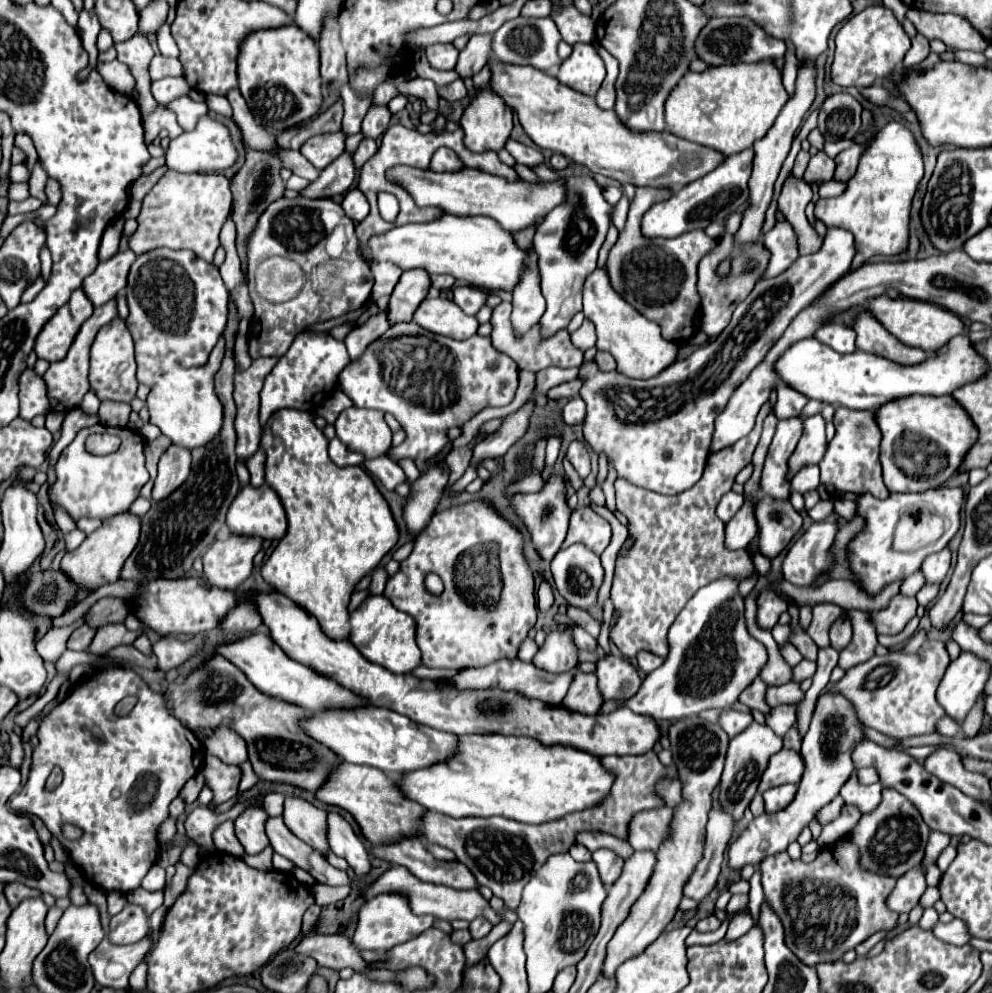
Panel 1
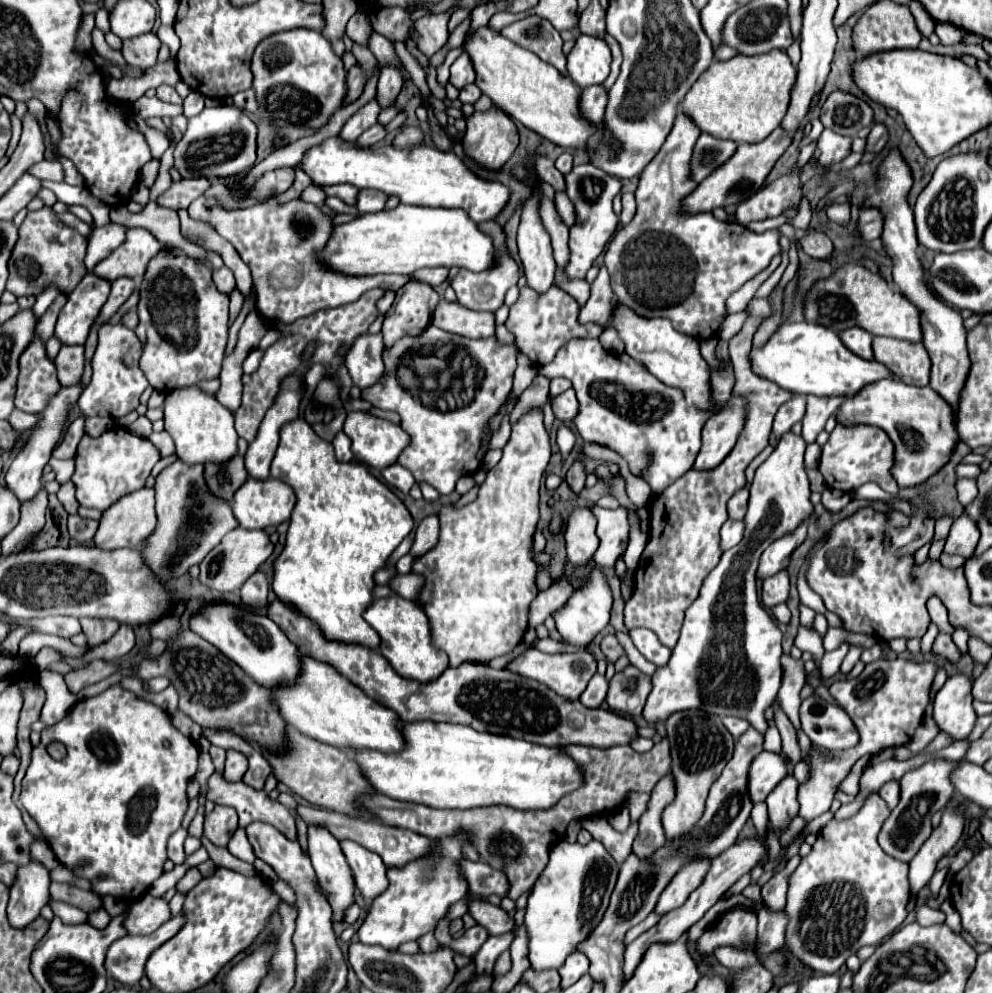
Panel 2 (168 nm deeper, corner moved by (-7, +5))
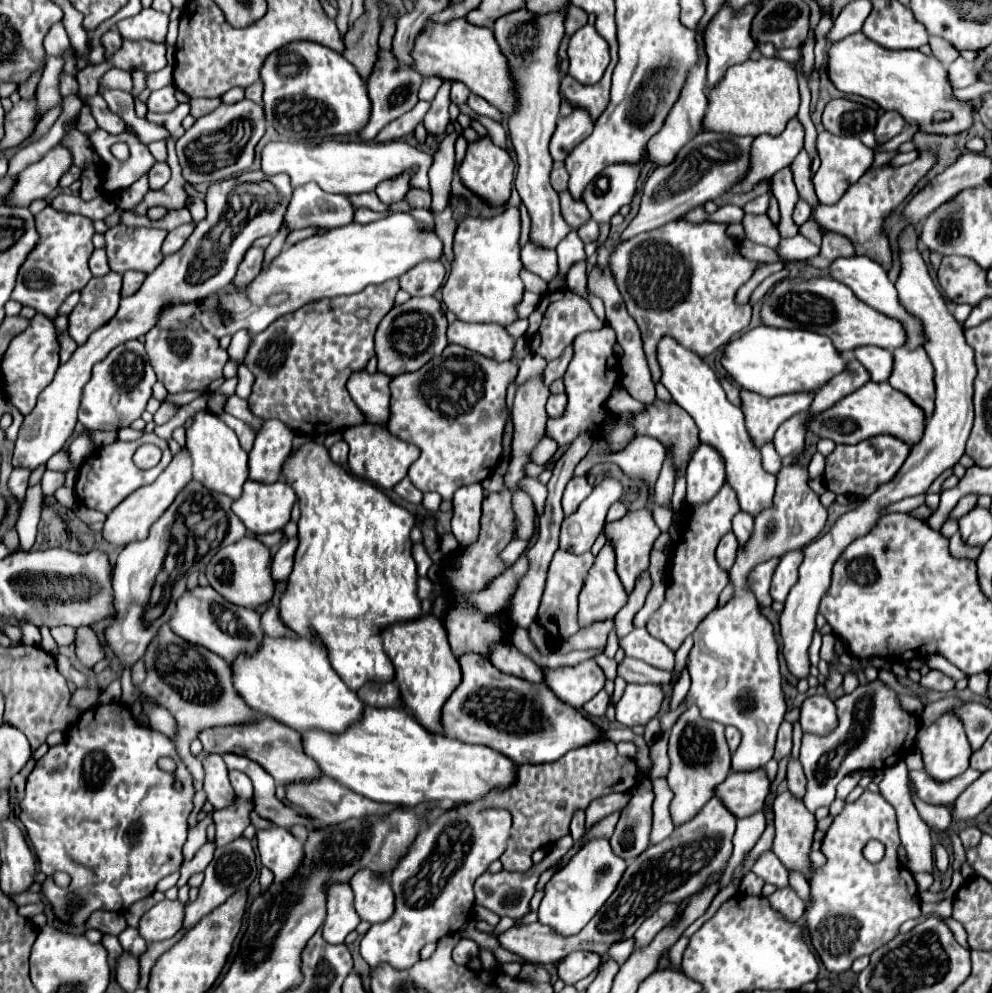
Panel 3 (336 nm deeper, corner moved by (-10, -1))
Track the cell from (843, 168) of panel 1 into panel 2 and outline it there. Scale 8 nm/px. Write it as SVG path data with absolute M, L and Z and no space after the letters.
M874 124L874 126L872 126L872 132L870 132L868 138L866 138L866 148L864 148L864 152L866 152L866 154L878 154L878 152L884 148L886 140L888 140L886 126Z

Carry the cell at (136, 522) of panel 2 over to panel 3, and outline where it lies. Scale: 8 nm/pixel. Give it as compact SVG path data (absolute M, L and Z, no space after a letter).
M181 448L171 464L157 476L157 480L149 486L143 486L139 490L135 490L129 498L125 498L109 516L107 516L107 522L105 522L105 528L103 528L103 534L105 534L105 540L117 544L117 546L125 546L129 544L129 540L143 540L145 536L149 536L149 528L153 526L153 522L157 522L165 508L169 508L175 500L175 496L193 480L191 476L191 458L189 458L189 452L185 448Z

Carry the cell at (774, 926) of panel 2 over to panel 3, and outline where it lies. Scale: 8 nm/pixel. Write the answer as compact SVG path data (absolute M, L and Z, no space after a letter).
M791 886L779 888L775 894L769 896L769 900L773 908L777 908L789 920L799 920L805 912L805 902L797 896L797 892Z

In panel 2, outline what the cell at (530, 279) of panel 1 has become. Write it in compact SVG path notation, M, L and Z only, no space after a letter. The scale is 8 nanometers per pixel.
M530 196L522 208L518 250L526 276L526 286L530 286L536 294L544 294L554 284L556 262L552 256L550 236L546 234L538 218L538 200L534 196Z

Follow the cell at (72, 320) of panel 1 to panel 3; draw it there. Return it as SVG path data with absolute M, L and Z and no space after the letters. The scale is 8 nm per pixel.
M109 272L101 278L91 278L81 290L81 300L69 314L69 334L77 344L83 344L91 332L107 324L119 308L121 274Z

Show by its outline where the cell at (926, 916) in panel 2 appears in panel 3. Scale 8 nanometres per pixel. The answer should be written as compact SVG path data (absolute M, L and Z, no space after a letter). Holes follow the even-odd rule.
M865 790L861 798L853 804L845 804L841 814L835 816L831 828L826 832L821 852L827 856L827 864L823 868L813 868L813 880L811 880L811 906L807 906L805 920L811 934L811 942L823 962L823 966L831 974L841 974L851 968L853 960L865 954L875 952L879 946L887 944L899 934L899 928L903 922L911 919L921 919L922 912L919 906L919 890L917 882L913 880L913 874L899 864L897 860L897 846L901 846L899 832L897 832L897 816L895 808L875 792ZM871 840L879 840L885 846L885 856L881 862L871 864L863 856L863 846Z

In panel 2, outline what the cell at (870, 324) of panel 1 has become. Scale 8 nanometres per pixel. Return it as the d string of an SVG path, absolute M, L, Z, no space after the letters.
M874 336L874 358L888 366L892 374L914 386L926 386L930 378L930 358L924 344L912 344L906 340L894 340L886 336Z

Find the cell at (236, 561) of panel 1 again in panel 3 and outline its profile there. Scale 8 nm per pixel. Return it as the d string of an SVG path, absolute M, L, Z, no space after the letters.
M245 536L235 544L221 548L221 552L217 552L207 564L205 574L209 584L225 600L243 608L257 608L261 604L267 604L275 592L275 580L271 578L271 552L253 536Z

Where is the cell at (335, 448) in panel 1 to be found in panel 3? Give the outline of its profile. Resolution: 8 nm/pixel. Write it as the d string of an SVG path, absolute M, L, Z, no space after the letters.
M343 440L335 442L335 444L329 448L329 454L331 454L333 462L337 462L337 464L341 464L341 466L347 462L347 452L349 452L349 448L347 448L347 444L345 444Z

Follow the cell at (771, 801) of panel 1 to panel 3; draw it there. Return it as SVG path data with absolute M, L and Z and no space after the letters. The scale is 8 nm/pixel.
M783 792L777 796L777 800L773 804L773 812L775 812L775 828L777 828L773 852L777 854L777 858L783 862L783 866L789 872L799 872L805 876L805 880L811 880L813 864L809 860L809 852L811 852L811 844L813 844L813 834L817 830L815 814L807 812L803 802L797 800L791 792Z

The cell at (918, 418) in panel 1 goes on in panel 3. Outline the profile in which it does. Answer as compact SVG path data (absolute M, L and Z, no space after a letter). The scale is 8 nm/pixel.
M867 382L843 400L839 400L835 406L819 412L819 414L807 414L805 426L809 432L817 434L819 438L829 438L835 444L857 444L861 440L867 440L871 436L879 434L891 434L911 446L917 444L923 436L925 428L925 416L911 400L889 386L889 382Z

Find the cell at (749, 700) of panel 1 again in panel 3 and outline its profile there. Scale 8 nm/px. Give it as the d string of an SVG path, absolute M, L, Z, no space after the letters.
M789 758L789 768L787 768L787 786L789 786L789 792L793 796L797 796L799 800L803 800L805 796L805 774L803 774L803 768L799 764L799 760L793 760Z

